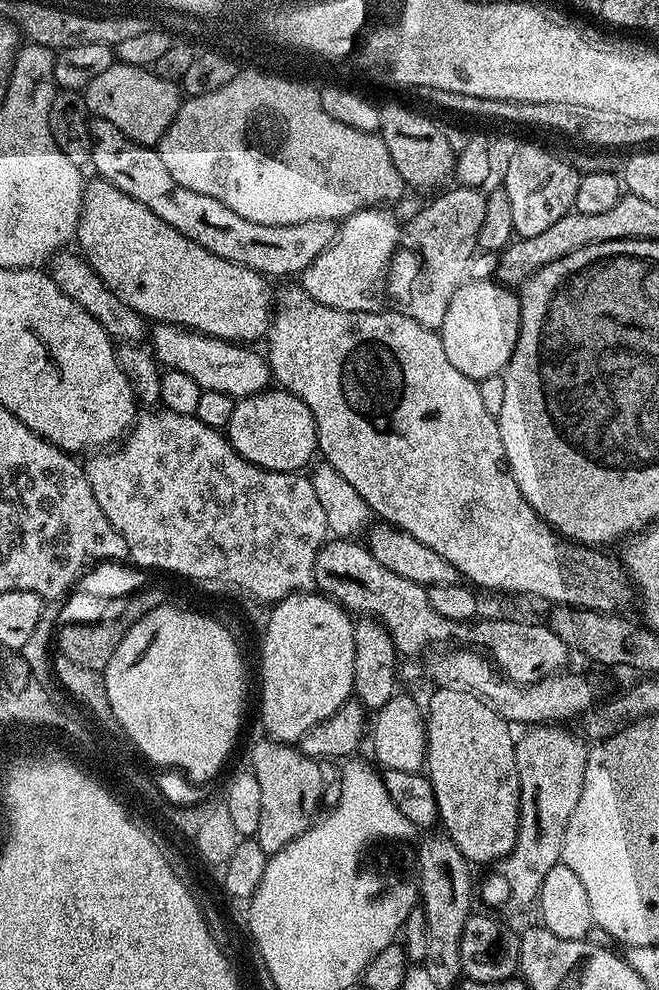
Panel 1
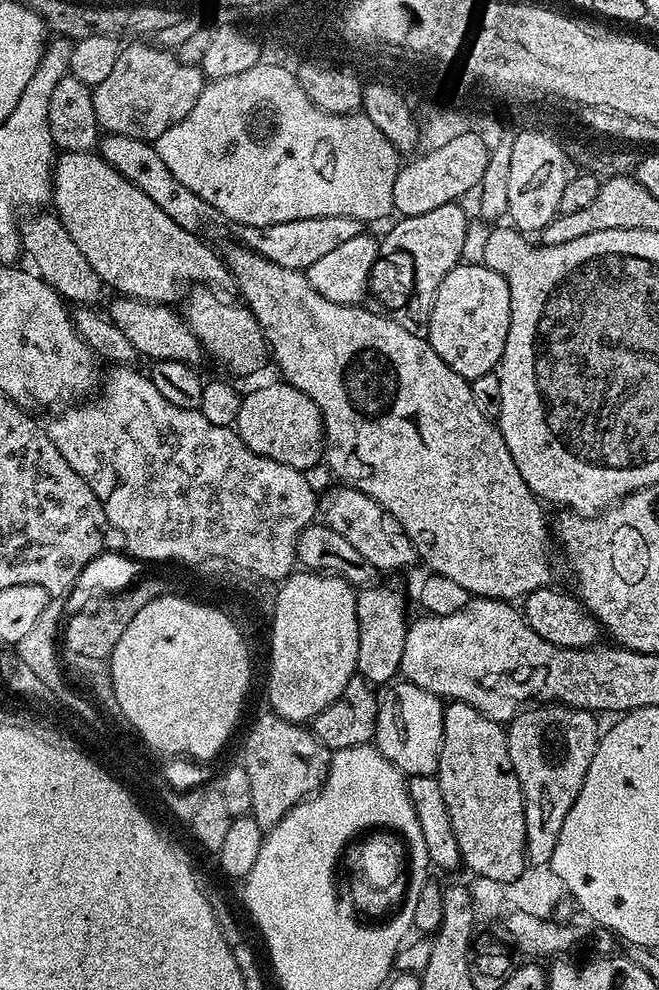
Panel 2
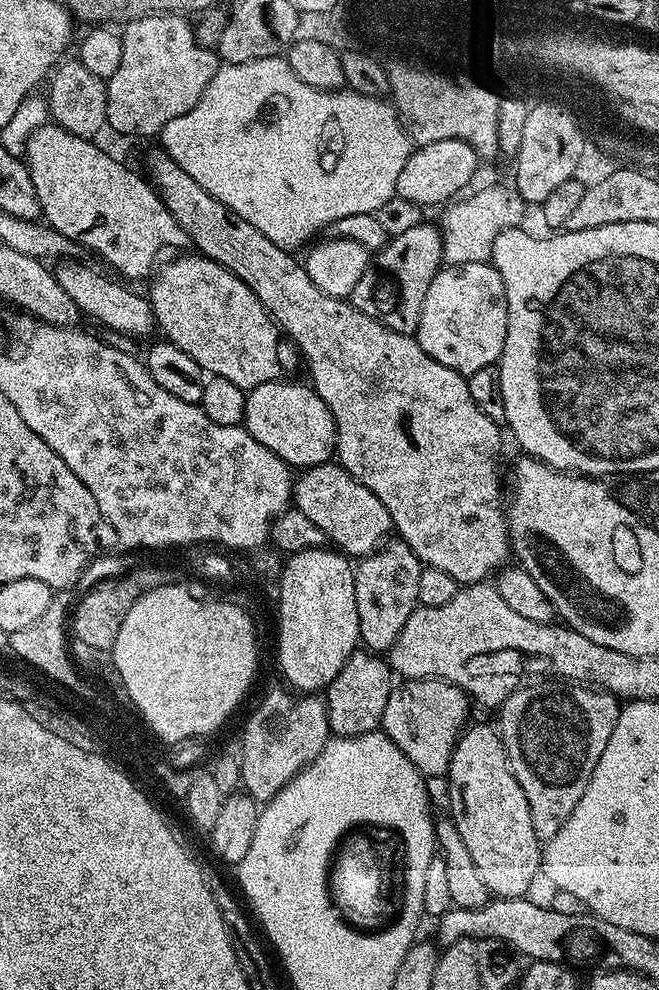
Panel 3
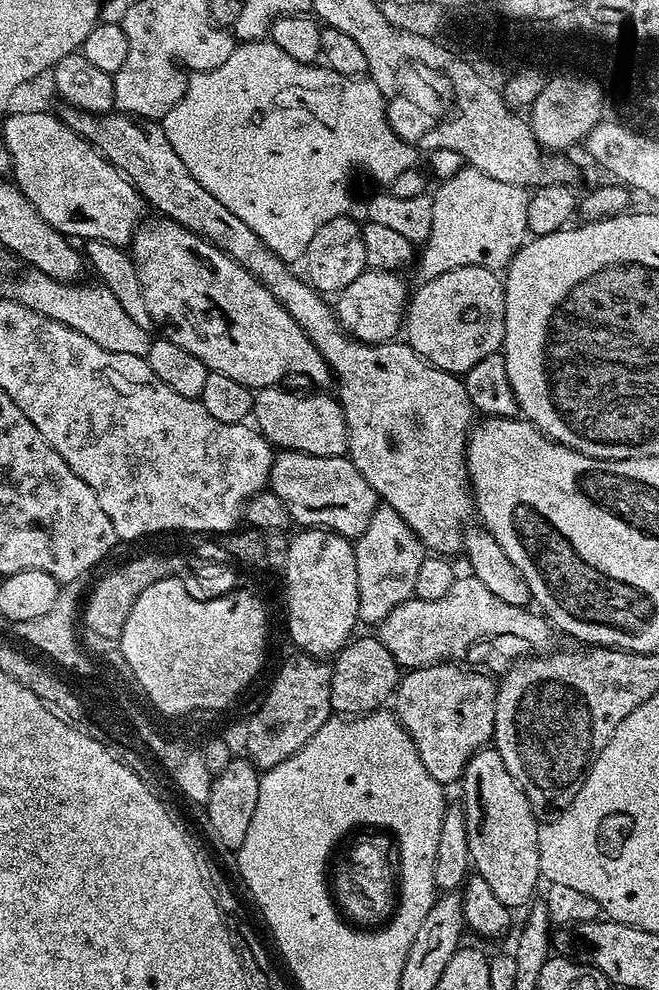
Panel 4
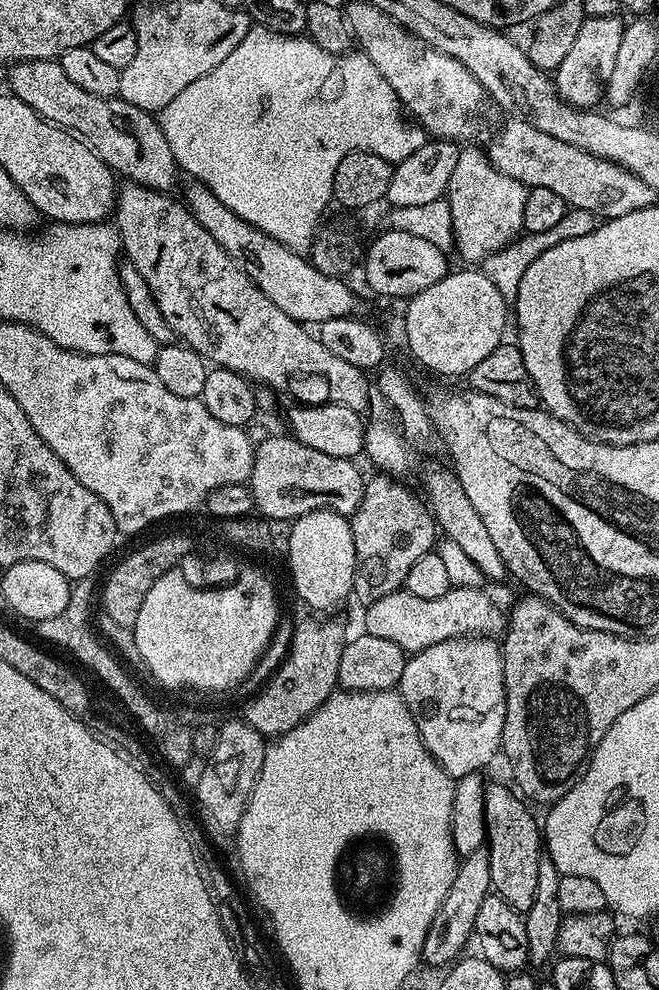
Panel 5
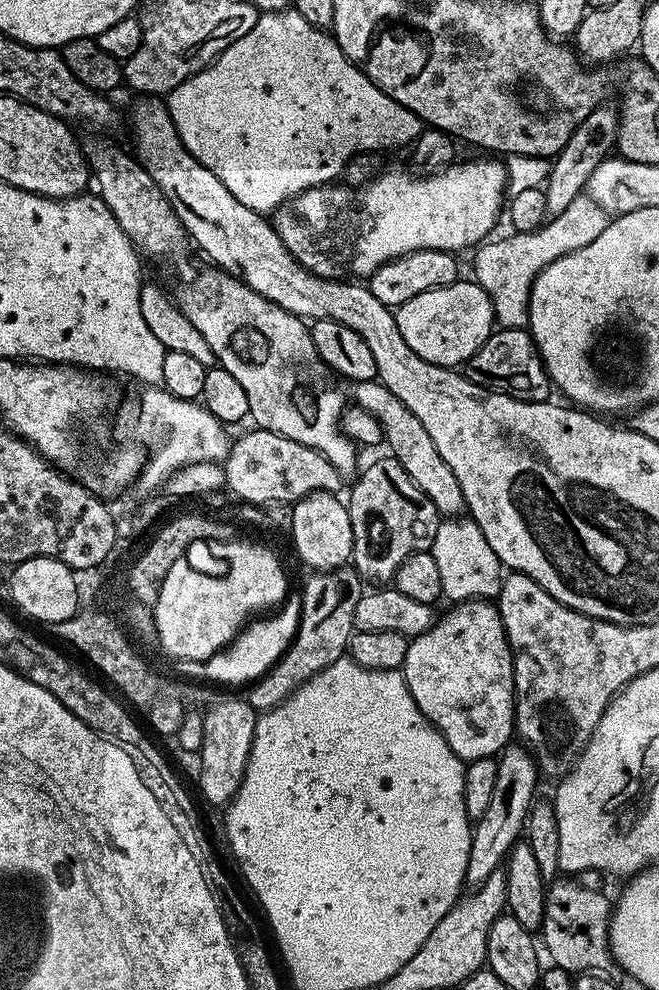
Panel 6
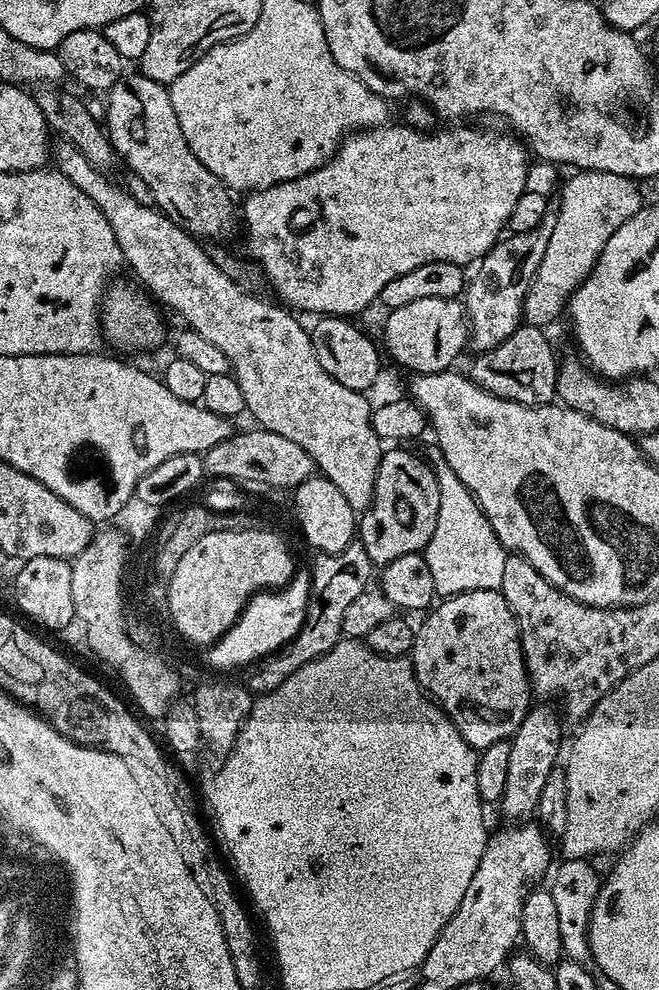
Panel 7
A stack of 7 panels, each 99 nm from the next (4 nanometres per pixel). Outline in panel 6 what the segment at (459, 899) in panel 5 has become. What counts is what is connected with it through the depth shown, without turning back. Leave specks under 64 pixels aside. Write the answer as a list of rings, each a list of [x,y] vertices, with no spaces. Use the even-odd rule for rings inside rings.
[[[509,743],[496,760],[498,779],[494,782],[494,795],[490,798],[490,807],[480,820],[475,821],[470,842],[470,862],[466,862],[465,885],[469,889],[479,888],[490,874],[494,874],[505,863],[513,844],[521,839],[525,831],[529,812],[533,807],[536,795],[536,776],[538,769],[536,759],[531,752],[519,743]]]

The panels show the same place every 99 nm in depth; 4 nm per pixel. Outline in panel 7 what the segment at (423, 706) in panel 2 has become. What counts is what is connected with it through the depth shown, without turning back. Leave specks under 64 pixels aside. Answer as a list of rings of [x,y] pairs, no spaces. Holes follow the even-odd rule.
[[[495,588],[463,592],[441,599],[424,618],[416,628],[410,653],[410,663],[421,688],[443,708],[458,734],[472,748],[483,750],[494,742],[511,738],[526,718],[534,693],[528,682],[524,651],[520,649],[520,629],[506,598]]]

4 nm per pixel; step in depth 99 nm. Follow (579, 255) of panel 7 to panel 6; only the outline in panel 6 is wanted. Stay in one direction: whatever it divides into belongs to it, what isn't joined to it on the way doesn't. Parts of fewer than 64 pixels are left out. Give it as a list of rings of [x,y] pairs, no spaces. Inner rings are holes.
[[[581,194],[558,218],[548,220],[533,233],[512,232],[510,236],[498,240],[492,238],[483,241],[473,253],[472,276],[491,298],[497,325],[508,329],[527,327],[529,296],[537,274],[558,258],[574,250],[582,250],[582,246],[590,246],[590,242],[594,242],[594,238],[606,230],[609,219],[608,213],[603,212],[588,195]]]

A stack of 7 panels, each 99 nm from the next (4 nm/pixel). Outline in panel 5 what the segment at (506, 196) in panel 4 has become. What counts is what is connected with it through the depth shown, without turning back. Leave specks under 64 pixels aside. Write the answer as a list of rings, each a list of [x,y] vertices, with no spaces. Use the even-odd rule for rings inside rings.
[[[465,145],[459,152],[446,193],[456,251],[466,261],[477,263],[509,245],[523,231],[527,197],[528,188],[524,184],[493,167],[477,145]]]

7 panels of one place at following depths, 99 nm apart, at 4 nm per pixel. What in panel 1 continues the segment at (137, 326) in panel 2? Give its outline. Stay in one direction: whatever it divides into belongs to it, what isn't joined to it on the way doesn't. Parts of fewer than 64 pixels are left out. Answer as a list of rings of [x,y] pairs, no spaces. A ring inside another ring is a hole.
[[[153,323],[150,328],[150,351],[157,364],[194,378],[201,392],[218,390],[218,394],[230,394],[239,398],[265,391],[270,384],[268,361],[252,348],[255,347],[203,336],[201,332],[192,332],[189,328],[180,328],[176,324]]]

